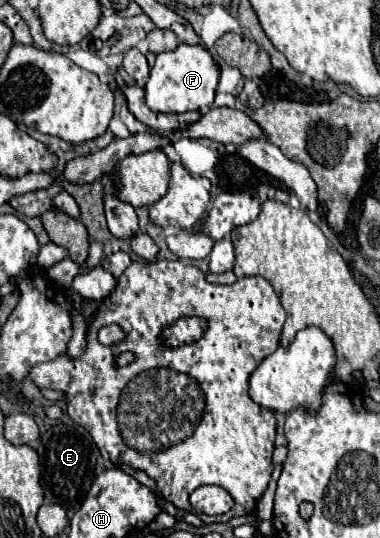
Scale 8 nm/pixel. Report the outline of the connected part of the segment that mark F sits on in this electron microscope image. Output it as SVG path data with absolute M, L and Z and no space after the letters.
M178 44L172 52L162 52L156 56L156 64L150 70L150 78L144 86L146 104L152 112L182 114L188 110L200 110L214 102L214 92L218 84L218 68L210 52L202 46Z

